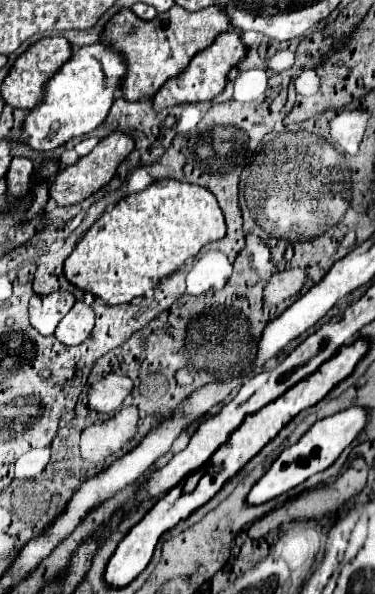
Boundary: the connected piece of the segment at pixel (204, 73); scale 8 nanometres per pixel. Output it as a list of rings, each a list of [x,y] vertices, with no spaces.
[[[227,31],[225,35],[219,35],[211,47],[201,51],[201,55],[193,57],[193,63],[189,65],[189,71],[185,75],[171,79],[171,83],[165,83],[165,87],[153,97],[153,105],[157,111],[163,107],[173,107],[179,103],[195,103],[195,101],[211,101],[219,93],[225,91],[227,75],[233,67],[243,63],[247,57],[247,47],[241,41],[241,35],[237,31]]]

